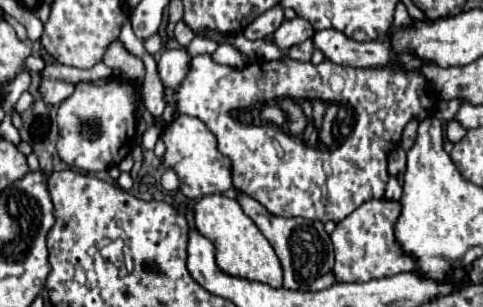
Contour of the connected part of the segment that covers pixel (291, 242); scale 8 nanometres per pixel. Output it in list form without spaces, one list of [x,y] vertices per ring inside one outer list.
[[[236,189],[236,201],[240,203],[242,211],[258,225],[258,229],[264,233],[264,237],[270,241],[270,245],[274,245],[274,251],[278,253],[278,259],[284,269],[284,287],[286,289],[306,289],[306,285],[310,285],[316,277],[320,277],[324,273],[324,269],[334,267],[332,241],[330,241],[330,235],[324,231],[322,221],[310,221],[310,219],[302,219],[302,217],[286,219],[286,217],[272,215],[266,211],[266,207],[262,203],[258,203],[256,199],[252,199],[250,195],[246,195],[244,191],[238,191],[238,189]]]

